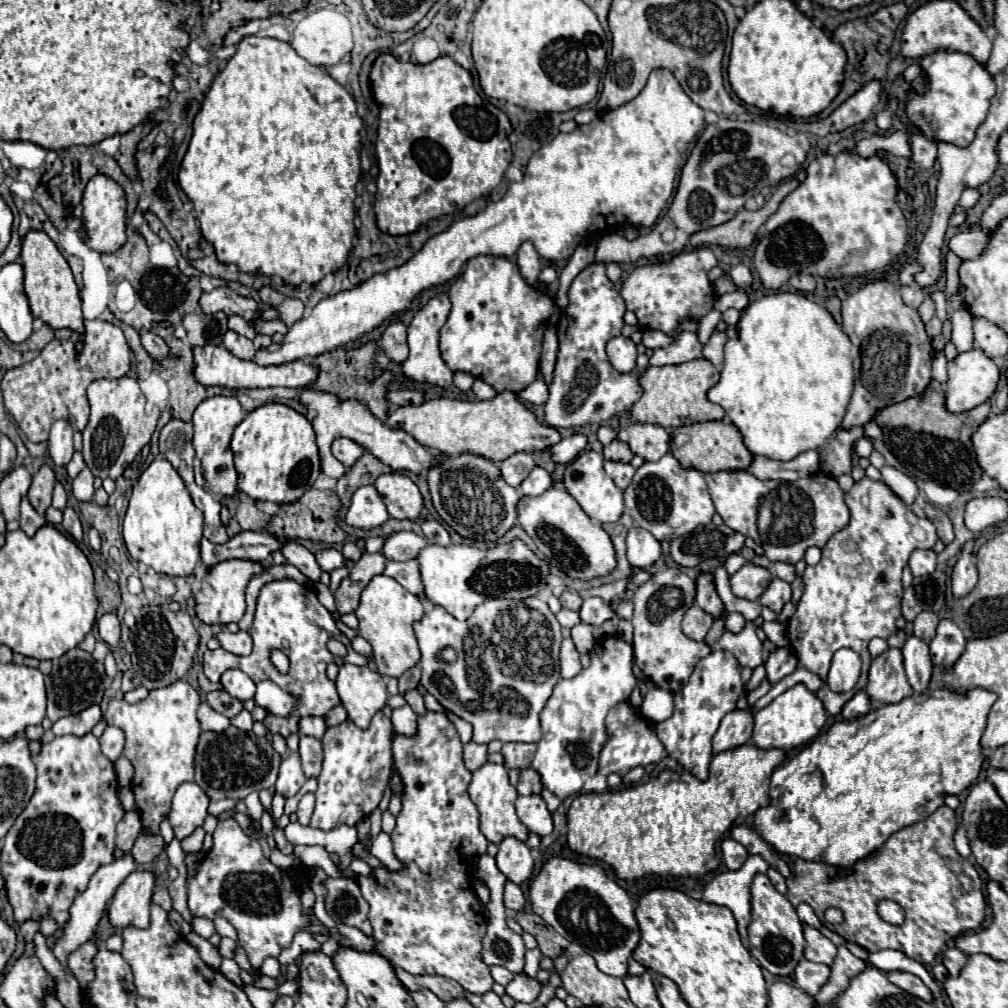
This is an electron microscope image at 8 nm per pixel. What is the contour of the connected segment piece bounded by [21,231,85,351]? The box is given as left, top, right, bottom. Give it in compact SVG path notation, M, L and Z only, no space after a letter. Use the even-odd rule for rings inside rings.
M29 231L23 239L21 249L21 261L25 271L25 291L29 297L31 313L35 319L45 321L51 329L69 329L75 333L77 341L75 347L81 351L83 347L83 313L81 313L81 299L79 289L73 279L71 267L57 249L57 245L49 239L45 231Z

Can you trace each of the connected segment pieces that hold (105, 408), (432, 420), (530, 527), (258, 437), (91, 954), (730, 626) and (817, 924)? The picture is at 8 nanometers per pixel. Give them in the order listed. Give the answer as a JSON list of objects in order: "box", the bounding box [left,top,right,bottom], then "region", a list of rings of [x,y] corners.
[{"box":[83,377,159,479],"region":[[[131,377],[121,379],[99,379],[93,381],[87,389],[91,415],[89,423],[83,431],[83,459],[91,469],[93,477],[101,479],[117,479],[123,475],[125,467],[133,463],[139,451],[151,441],[151,435],[159,421],[159,411],[153,407],[151,411],[145,409],[147,401],[141,393],[139,385]]]},{"box":[387,391,561,461],"region":[[[501,391],[495,399],[479,403],[441,397],[425,401],[423,405],[405,405],[399,409],[391,409],[387,415],[387,423],[395,429],[407,431],[421,445],[447,457],[473,453],[489,461],[503,461],[517,451],[539,451],[561,441],[557,429],[541,425],[511,391]]]},{"box":[517,487,617,581],"region":[[[551,487],[535,499],[521,497],[517,511],[519,523],[523,525],[527,535],[535,541],[543,559],[549,563],[553,571],[561,571],[567,577],[581,581],[591,581],[595,577],[613,573],[617,561],[611,537],[607,535],[601,523],[591,521],[587,517],[581,505],[565,489]]]},{"box":[231,403,319,503],"region":[[[267,403],[253,409],[235,429],[231,439],[239,489],[257,501],[293,503],[313,487],[319,475],[319,451],[315,433],[305,415],[283,403]]]},{"box":[69,939,99,989],"region":[[[89,939],[87,943],[83,943],[83,947],[79,947],[77,951],[73,951],[69,955],[69,967],[73,971],[73,975],[77,977],[77,981],[81,983],[81,989],[87,989],[89,983],[95,979],[95,955],[99,951],[99,941],[97,939]]]},{"box":[725,613,745,631],"region":[[[727,613],[727,617],[725,617],[725,629],[727,631],[741,631],[743,623],[745,623],[745,619],[741,613]]]},{"box":[797,903,823,929],"region":[[[801,903],[801,905],[797,907],[797,915],[799,915],[801,923],[805,923],[805,925],[809,925],[809,927],[815,927],[815,929],[821,929],[821,927],[823,927],[823,923],[815,917],[815,913],[811,911],[811,907],[807,907],[805,903]]]}]

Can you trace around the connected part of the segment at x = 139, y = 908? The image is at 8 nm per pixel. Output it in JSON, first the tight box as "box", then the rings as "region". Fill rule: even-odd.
{"box":[107,871,155,929],"region":[[[133,871],[115,891],[107,909],[111,925],[123,929],[127,925],[145,929],[149,927],[149,907],[155,887],[151,871]]]}

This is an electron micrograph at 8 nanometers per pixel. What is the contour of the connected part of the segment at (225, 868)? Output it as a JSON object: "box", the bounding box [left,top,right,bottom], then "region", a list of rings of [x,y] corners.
{"box":[187,821,331,971],"region":[[[219,821],[213,833],[213,849],[203,857],[197,875],[187,883],[191,915],[205,915],[207,919],[223,917],[239,933],[239,943],[247,951],[249,963],[255,971],[267,957],[279,957],[299,931],[309,931],[321,943],[331,937],[331,929],[323,925],[313,913],[305,913],[301,905],[301,891],[307,881],[305,865],[283,871],[271,863],[259,841],[245,835],[233,821]]]}

